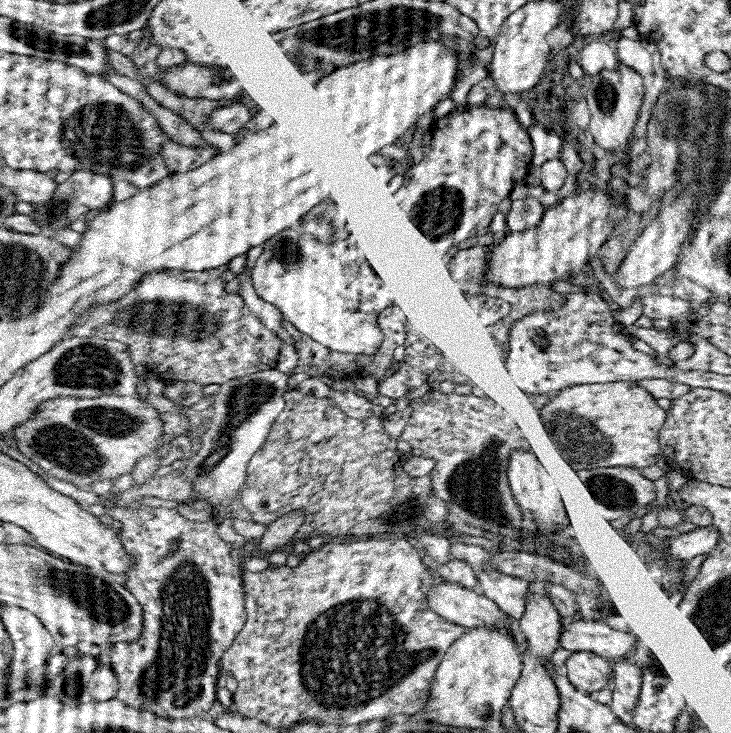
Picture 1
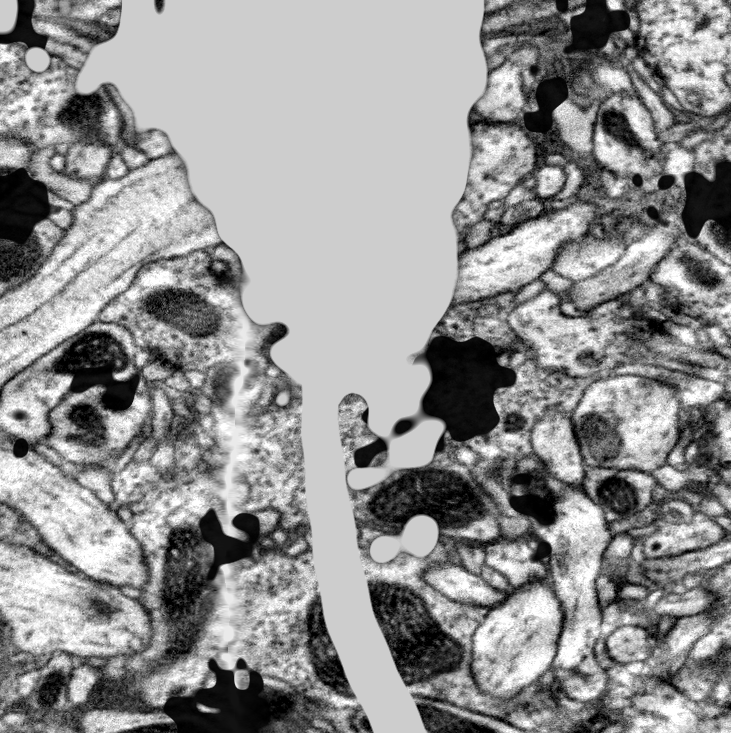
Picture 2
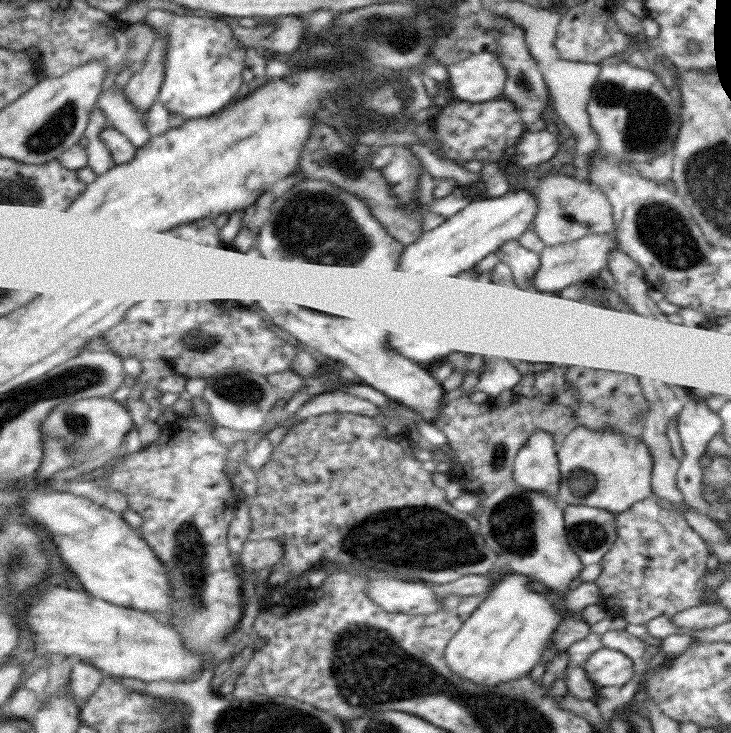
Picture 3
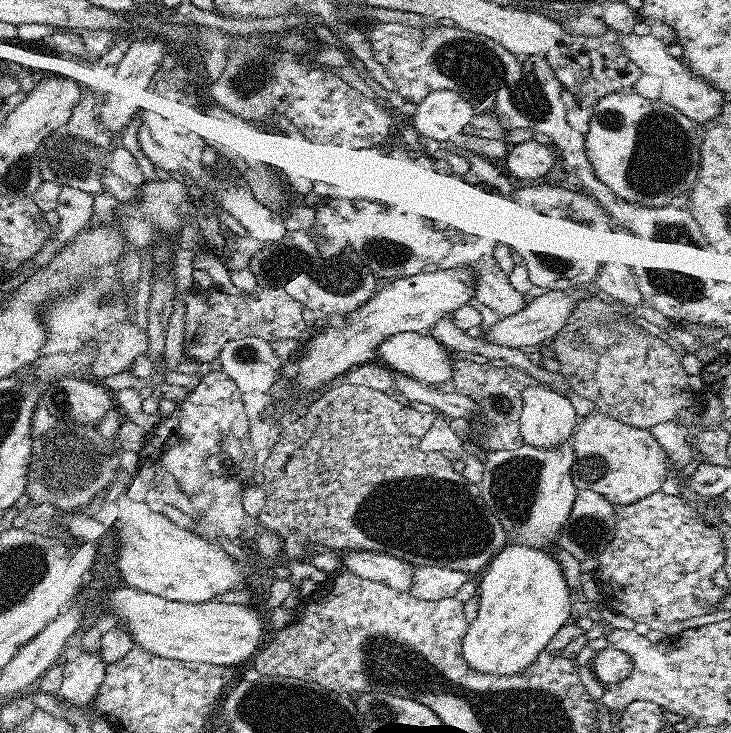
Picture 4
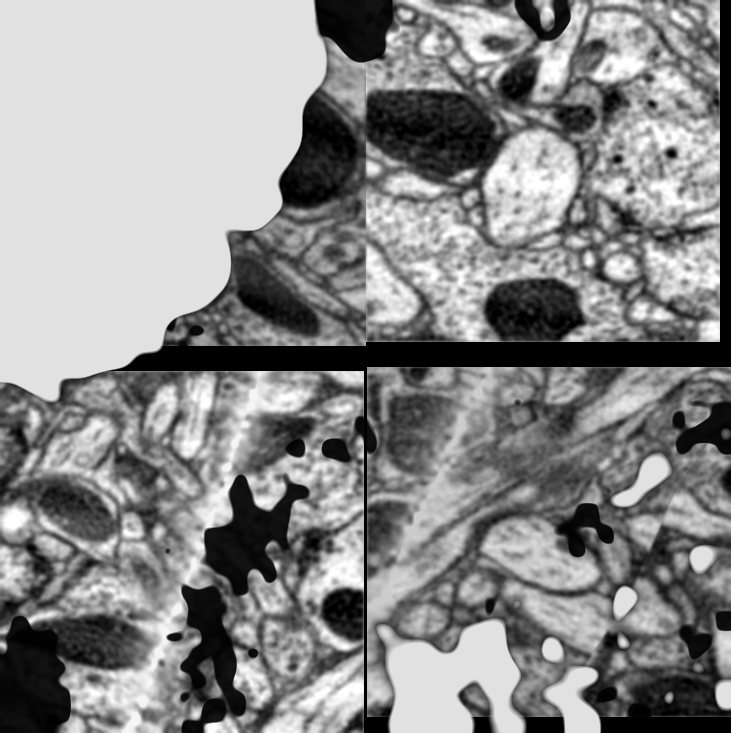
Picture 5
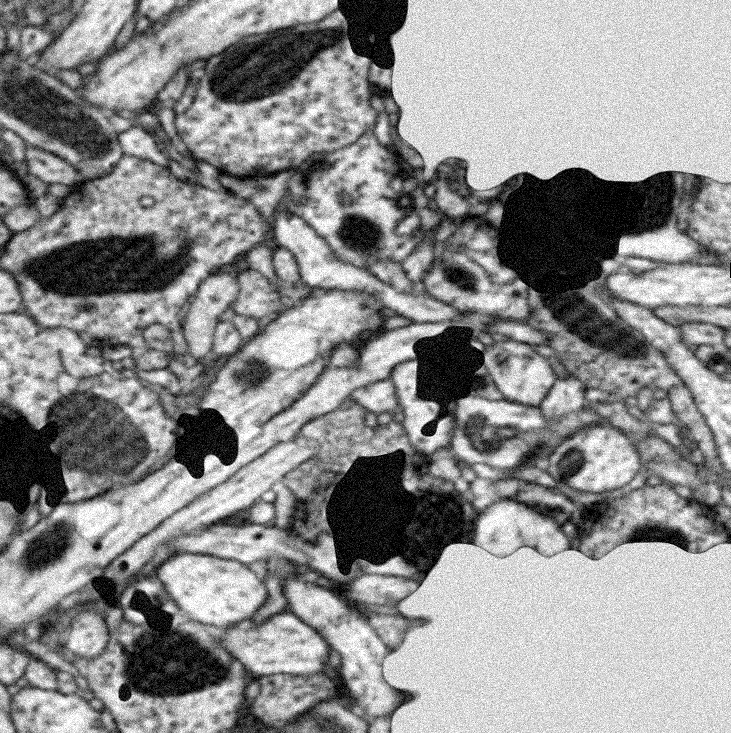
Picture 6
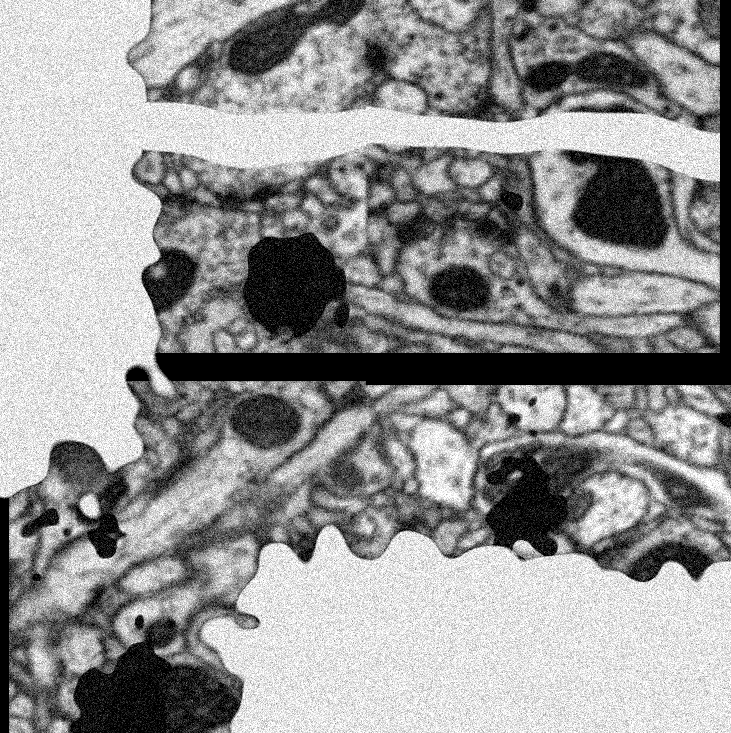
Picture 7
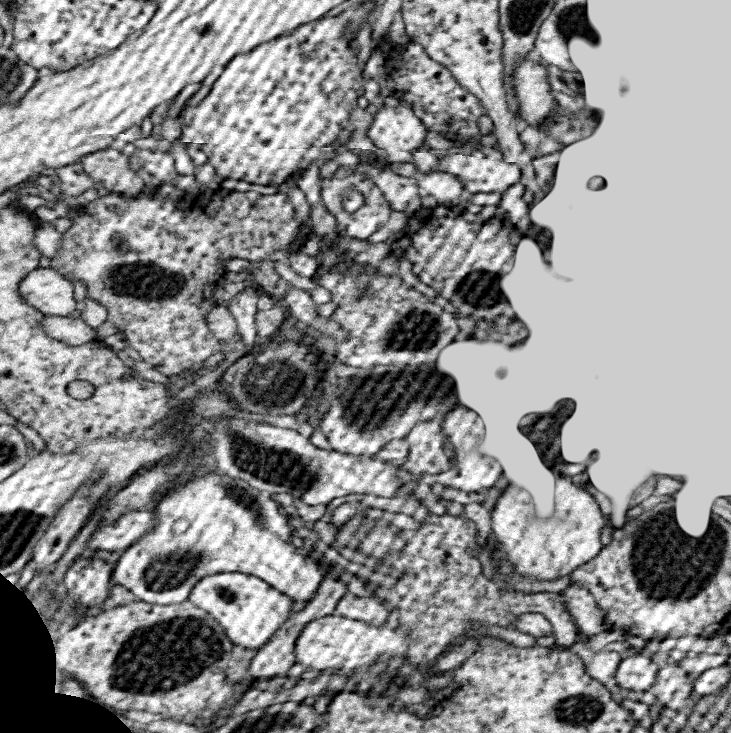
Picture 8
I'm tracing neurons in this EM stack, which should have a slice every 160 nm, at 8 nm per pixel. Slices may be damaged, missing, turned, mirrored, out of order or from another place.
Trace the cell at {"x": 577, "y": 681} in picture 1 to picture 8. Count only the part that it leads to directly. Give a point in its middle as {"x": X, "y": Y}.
{"x": 636, "y": 672}

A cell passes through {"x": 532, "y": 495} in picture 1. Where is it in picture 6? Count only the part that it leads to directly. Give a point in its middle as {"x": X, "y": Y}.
{"x": 522, "y": 375}

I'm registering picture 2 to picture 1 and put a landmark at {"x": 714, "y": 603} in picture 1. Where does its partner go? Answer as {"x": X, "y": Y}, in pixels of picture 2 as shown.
{"x": 726, "y": 590}

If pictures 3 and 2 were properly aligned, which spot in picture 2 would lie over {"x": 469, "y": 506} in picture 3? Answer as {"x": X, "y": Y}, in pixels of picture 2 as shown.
{"x": 486, "y": 462}

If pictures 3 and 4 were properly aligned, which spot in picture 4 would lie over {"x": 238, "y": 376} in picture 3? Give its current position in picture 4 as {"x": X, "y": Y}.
{"x": 255, "y": 349}

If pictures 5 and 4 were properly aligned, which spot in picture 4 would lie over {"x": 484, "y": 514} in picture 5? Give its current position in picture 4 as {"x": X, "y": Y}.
{"x": 142, "y": 541}

